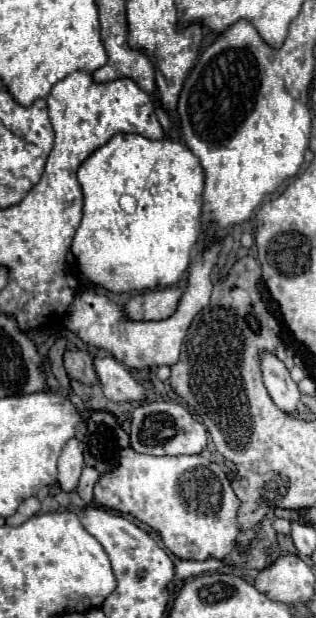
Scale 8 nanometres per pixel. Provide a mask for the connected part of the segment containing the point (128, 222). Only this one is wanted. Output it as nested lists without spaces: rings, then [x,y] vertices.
[[[119,133],[119,135],[111,137],[109,143],[105,143],[95,153],[91,153],[91,157],[87,157],[87,161],[83,161],[83,165],[77,171],[77,179],[79,179],[79,185],[83,189],[83,219],[81,219],[79,227],[77,227],[71,251],[77,257],[81,273],[91,283],[101,285],[101,287],[105,287],[107,291],[113,291],[113,293],[165,289],[165,287],[177,285],[177,281],[183,277],[185,269],[189,267],[195,243],[197,243],[199,235],[203,233],[203,223],[201,223],[201,213],[203,213],[203,169],[201,169],[199,159],[183,143],[177,143],[177,141],[169,141],[169,139],[151,141],[151,139],[145,139],[141,135],[123,135],[123,133]]]

